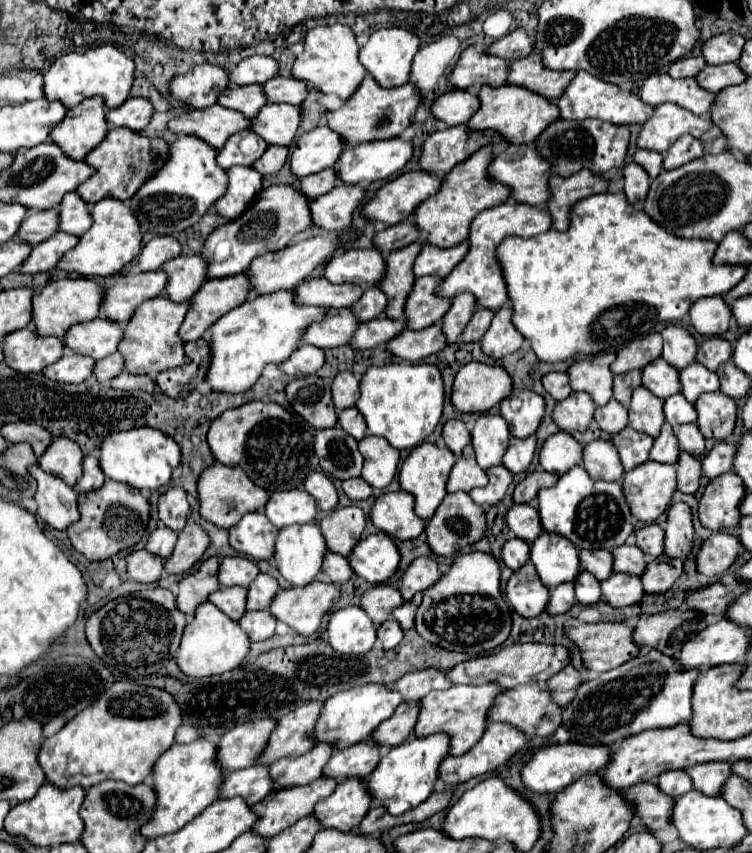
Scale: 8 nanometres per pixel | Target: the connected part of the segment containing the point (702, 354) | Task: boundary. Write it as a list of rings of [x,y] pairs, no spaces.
[[[710,337],[700,345],[696,361],[708,367],[710,371],[716,371],[730,357],[732,357],[732,345],[722,337]]]

